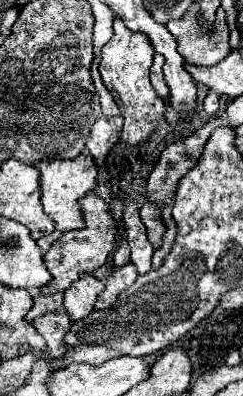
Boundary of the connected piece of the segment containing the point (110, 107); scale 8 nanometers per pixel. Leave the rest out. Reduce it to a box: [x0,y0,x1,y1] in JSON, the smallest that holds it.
[91,63,121,115]

